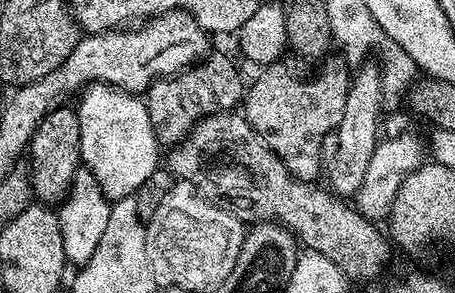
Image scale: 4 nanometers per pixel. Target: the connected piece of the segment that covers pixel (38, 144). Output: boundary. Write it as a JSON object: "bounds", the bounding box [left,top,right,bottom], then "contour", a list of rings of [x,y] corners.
{"bounds":[28,105,83,205],"contour":[[[59,105],[51,109],[36,125],[36,133],[28,148],[28,168],[33,194],[43,204],[58,205],[70,194],[76,173],[83,166],[80,153],[80,121],[73,106]]]}

